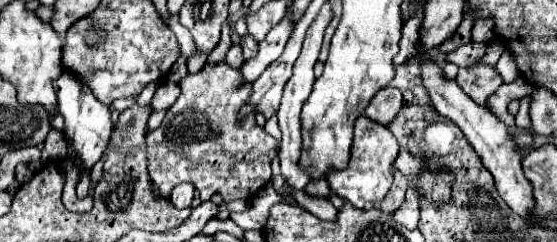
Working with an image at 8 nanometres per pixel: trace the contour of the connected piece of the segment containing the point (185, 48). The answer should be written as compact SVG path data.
M171 16L171 20L169 20L169 28L171 28L173 34L177 36L177 40L179 40L179 44L181 44L181 52L183 52L183 56L191 58L191 54L193 54L193 38L191 38L191 34L179 24L179 18L177 18L177 16Z

